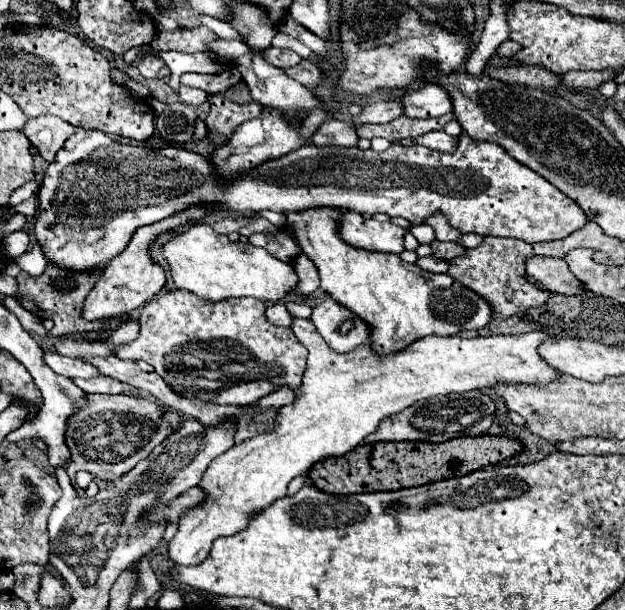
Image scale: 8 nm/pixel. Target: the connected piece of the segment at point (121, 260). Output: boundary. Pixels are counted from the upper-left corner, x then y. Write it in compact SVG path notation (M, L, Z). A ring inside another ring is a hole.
M192 205L192 207L186 207L158 223L152 223L152 225L144 225L140 227L140 231L134 231L128 247L116 255L106 267L104 267L104 273L102 277L96 281L96 285L92 287L92 291L88 293L86 301L84 301L84 311L82 315L88 319L88 321L96 321L96 319L112 319L120 313L130 313L134 309L138 309L142 303L150 301L154 295L160 293L160 289L164 287L166 283L166 275L164 275L164 269L152 261L150 257L150 247L152 243L158 239L158 235L166 233L166 231L176 231L178 227L190 223L190 221L198 221L206 215L212 215L216 209L214 207L204 207L204 205Z

